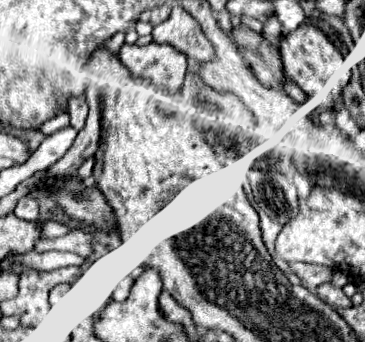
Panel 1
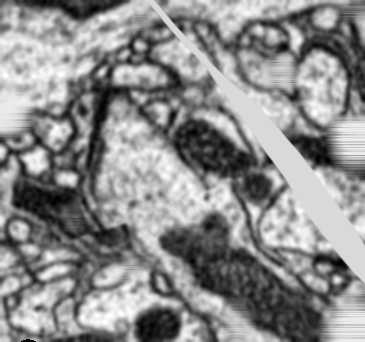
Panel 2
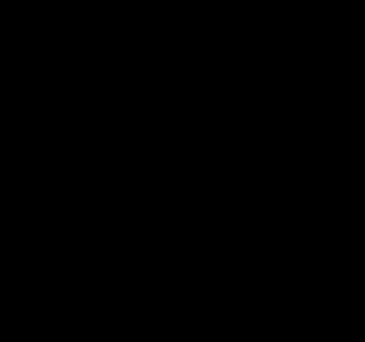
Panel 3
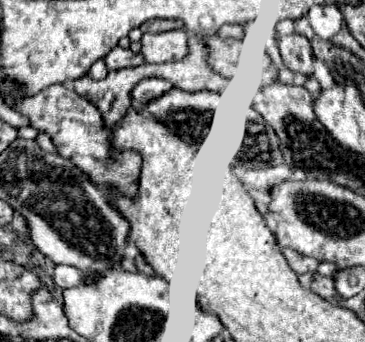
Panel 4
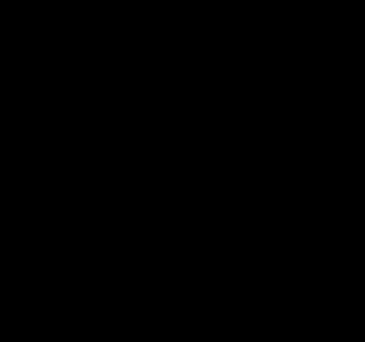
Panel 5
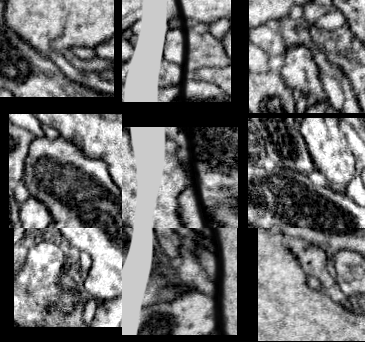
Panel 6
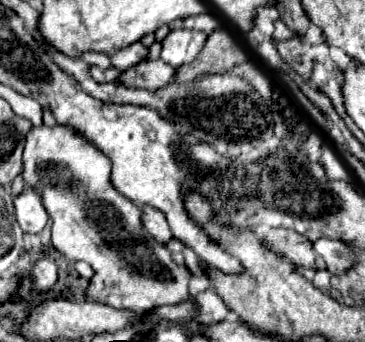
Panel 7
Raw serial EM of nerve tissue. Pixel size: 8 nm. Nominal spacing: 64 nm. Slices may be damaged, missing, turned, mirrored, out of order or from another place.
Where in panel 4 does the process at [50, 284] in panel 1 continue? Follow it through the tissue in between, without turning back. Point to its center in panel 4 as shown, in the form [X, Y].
[13, 300]

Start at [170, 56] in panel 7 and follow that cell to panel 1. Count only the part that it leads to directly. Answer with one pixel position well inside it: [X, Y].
[180, 28]

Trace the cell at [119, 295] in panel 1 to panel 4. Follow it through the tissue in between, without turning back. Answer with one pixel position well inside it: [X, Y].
[68, 275]

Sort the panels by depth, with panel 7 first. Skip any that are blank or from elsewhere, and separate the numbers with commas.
7, 6, 4, 2, 1

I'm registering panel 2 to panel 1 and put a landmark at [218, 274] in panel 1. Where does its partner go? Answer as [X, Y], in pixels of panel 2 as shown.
[207, 261]

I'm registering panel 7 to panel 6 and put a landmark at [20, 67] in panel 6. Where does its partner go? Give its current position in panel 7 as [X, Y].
[43, 78]

